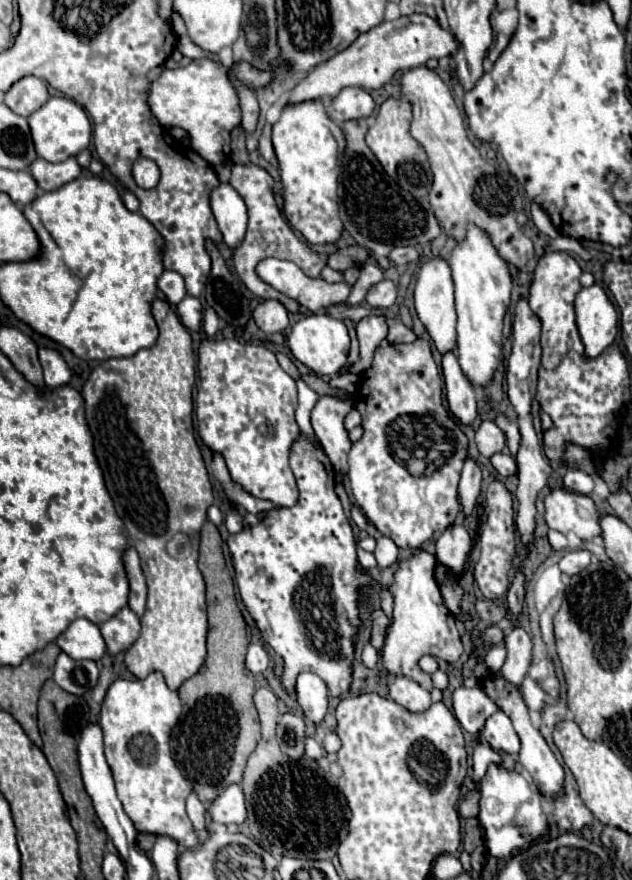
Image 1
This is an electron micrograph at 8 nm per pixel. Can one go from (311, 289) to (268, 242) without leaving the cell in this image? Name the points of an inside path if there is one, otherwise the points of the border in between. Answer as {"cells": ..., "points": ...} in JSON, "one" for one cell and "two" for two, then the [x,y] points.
{"cells":"two","points":[[300,306],[296,300],[265,284],[256,275],[256,265],[265,257],[273,257],[297,264],[312,279],[320,277]]}

